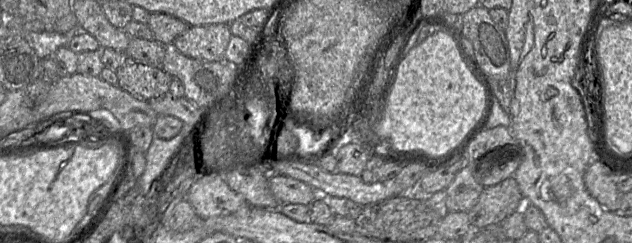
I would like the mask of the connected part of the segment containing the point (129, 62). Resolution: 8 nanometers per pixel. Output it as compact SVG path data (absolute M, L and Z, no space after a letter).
M124 57L116 70L118 86L134 97L151 100L168 94L172 77L155 67Z

